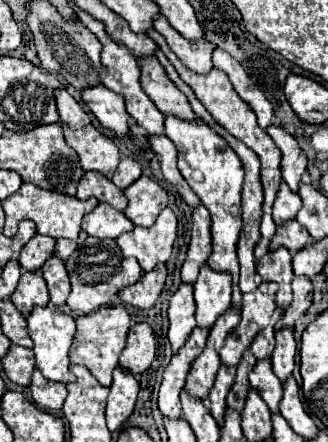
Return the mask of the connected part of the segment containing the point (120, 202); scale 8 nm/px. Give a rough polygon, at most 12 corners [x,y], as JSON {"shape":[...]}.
{"shape":[[84,173],[78,199],[96,197],[118,211],[126,195],[102,173]]}

